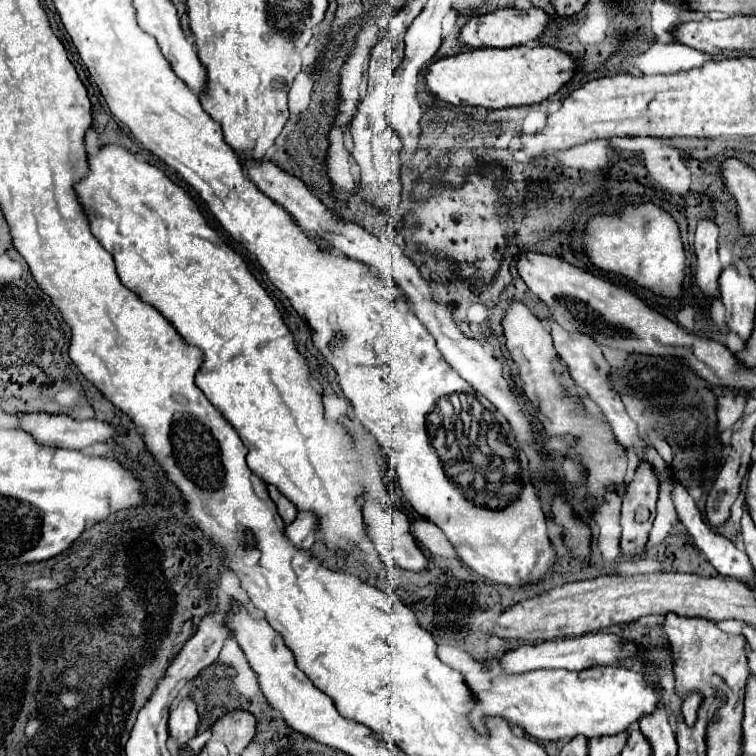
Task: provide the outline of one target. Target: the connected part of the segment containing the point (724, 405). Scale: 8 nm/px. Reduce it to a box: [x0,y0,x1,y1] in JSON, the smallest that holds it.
[718,392,746,432]

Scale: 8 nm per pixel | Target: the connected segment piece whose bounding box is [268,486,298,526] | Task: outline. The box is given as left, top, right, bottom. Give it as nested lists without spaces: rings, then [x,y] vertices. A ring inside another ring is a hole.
[[[270,486],[268,492],[270,492],[272,502],[274,502],[276,508],[278,508],[278,514],[280,514],[282,520],[286,522],[286,526],[288,526],[290,522],[294,522],[294,518],[296,518],[296,514],[298,514],[298,510],[294,508],[294,504],[290,504],[290,500],[286,500],[274,486]]]

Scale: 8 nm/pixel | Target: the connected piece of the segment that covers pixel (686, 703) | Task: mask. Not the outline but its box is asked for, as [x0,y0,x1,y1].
[680,692,704,726]

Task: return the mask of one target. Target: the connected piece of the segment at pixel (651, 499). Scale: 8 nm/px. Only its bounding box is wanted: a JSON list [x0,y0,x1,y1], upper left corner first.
[622,460,658,558]

